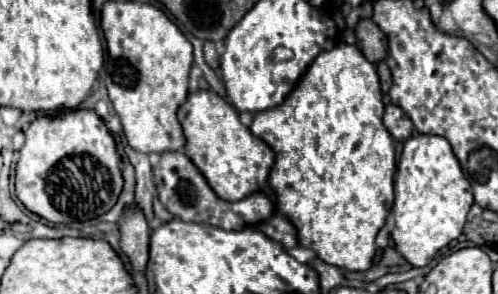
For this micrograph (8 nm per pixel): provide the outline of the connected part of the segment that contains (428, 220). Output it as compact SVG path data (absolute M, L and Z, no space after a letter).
M415 133L403 145L394 176L394 202L391 208L395 249L413 265L425 267L449 241L463 233L465 217L473 205L471 185L445 137Z

